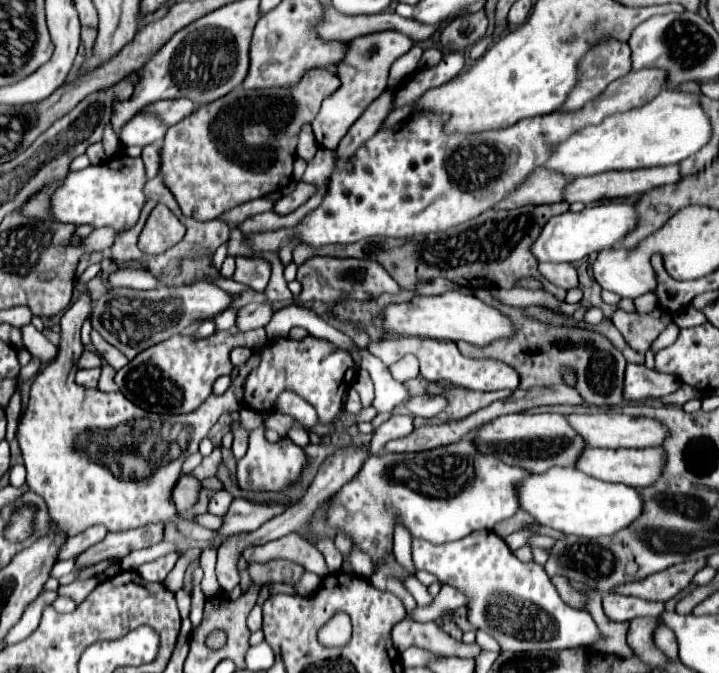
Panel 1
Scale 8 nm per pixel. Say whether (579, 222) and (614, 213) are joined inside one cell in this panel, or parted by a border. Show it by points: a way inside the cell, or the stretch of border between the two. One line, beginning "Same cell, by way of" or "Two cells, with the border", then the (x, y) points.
Same cell, by way of (596, 213)

